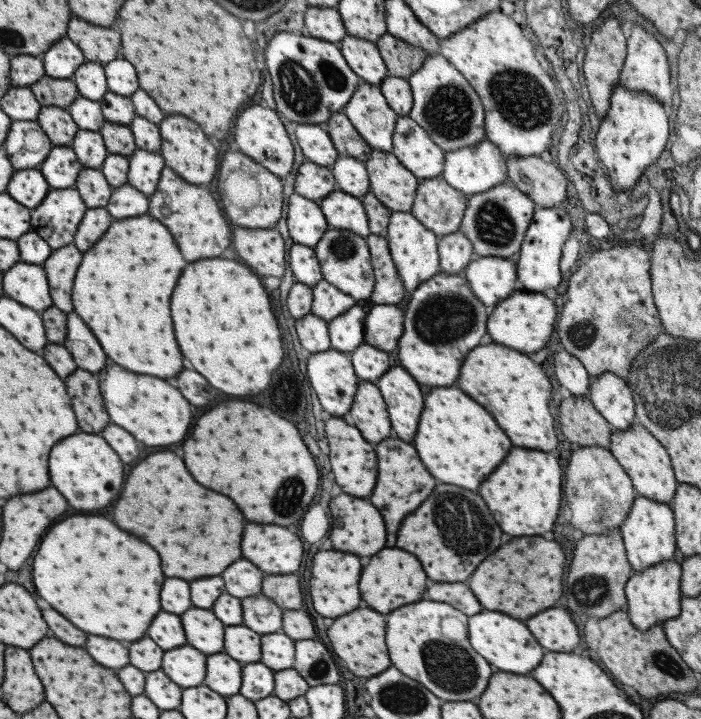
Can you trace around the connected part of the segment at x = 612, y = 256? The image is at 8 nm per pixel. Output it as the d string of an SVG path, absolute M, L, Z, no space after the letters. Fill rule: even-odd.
M617 240L609 249L593 251L567 280L567 300L555 328L563 348L581 362L589 381L605 371L627 380L633 357L664 332L652 299L649 267L646 246Z

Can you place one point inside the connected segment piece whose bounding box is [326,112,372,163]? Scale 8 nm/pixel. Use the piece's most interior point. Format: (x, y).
(344, 137)

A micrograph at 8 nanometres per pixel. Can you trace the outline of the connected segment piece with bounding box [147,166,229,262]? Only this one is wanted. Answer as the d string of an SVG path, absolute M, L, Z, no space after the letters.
M164 166L160 172L155 194L151 194L149 198L147 212L155 220L163 222L163 226L167 226L167 230L177 242L183 260L193 262L199 258L219 256L229 244L229 228L211 194L201 186L191 186L188 182L183 182L169 167Z

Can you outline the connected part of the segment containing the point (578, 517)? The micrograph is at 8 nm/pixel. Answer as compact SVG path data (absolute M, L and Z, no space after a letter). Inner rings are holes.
M576 446L563 472L563 500L571 510L571 524L587 534L618 531L627 517L635 490L623 467L599 446Z

